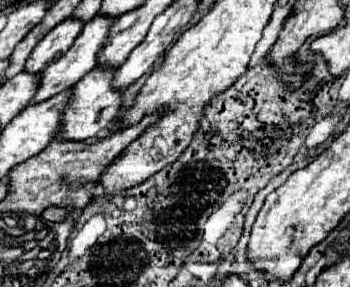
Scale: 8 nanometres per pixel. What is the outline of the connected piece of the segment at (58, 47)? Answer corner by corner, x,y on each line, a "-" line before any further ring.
63,20
61,26
55,26
31,52
31,56
25,62
25,72
35,74
41,72
43,68
47,68
47,64
51,64
53,60
59,60
61,54
65,54
71,44
75,42
75,38
79,36
83,28
81,20

